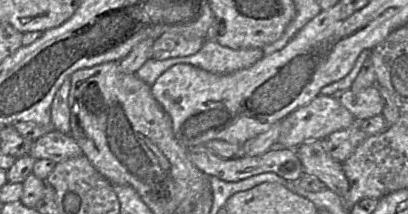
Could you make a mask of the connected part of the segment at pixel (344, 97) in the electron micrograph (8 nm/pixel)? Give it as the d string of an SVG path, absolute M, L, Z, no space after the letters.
M372 85L358 92L349 89L338 91L332 95L346 109L348 109L357 120L381 115L384 103L381 88Z

